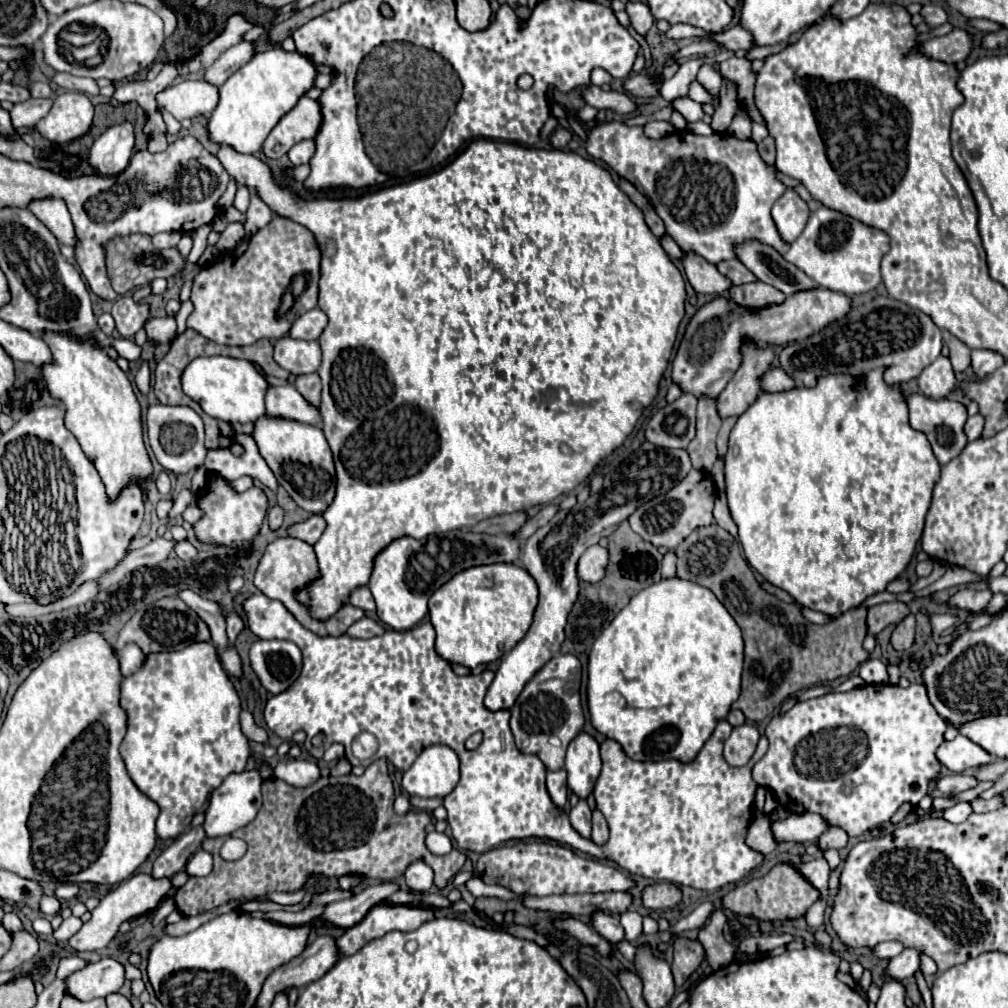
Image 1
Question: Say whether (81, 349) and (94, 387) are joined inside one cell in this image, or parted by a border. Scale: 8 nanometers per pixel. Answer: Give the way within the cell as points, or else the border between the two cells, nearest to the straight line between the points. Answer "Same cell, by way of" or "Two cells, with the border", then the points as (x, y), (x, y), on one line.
Same cell, by way of (80, 368)

